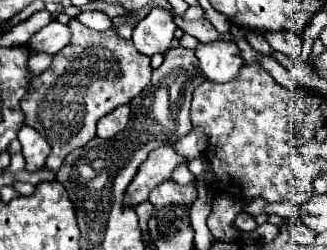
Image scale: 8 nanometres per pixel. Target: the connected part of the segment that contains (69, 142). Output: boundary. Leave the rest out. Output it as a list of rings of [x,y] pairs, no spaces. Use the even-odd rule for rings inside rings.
[[[70,18],[68,22],[72,38],[70,44],[64,46],[52,60],[50,68],[44,70],[40,76],[36,76],[30,82],[30,90],[26,94],[26,98],[22,98],[22,112],[26,114],[26,122],[28,126],[36,128],[46,142],[50,144],[52,152],[46,160],[46,168],[56,172],[62,166],[62,160],[66,158],[66,154],[70,154],[70,150],[76,150],[80,146],[84,146],[86,142],[90,142],[96,136],[96,122],[112,112],[114,108],[128,104],[134,96],[138,96],[148,84],[150,84],[150,58],[146,58],[144,54],[140,54],[132,40],[124,40],[120,38],[112,28],[104,30],[104,32],[96,32],[86,28],[80,20]]]

